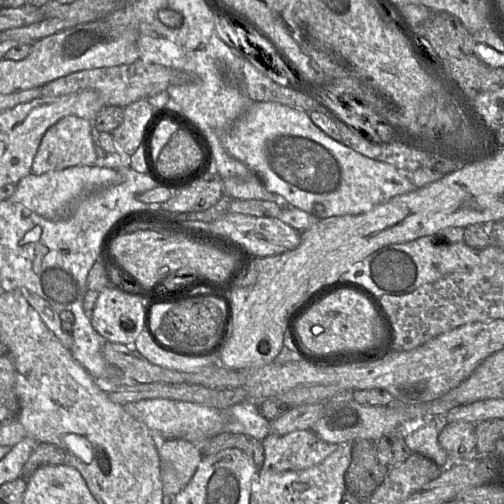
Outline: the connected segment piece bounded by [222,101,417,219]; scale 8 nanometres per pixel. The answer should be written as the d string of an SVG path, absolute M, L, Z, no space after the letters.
M262 101L254 102L248 110L236 120L232 128L222 136L222 146L234 158L244 163L250 168L259 178L270 192L281 195L287 201L288 205L297 207L305 212L308 212L318 219L329 218L333 216L342 215L358 215L372 210L379 204L385 203L395 196L402 195L417 189L417 187L410 180L410 172L400 170L395 166L368 158L350 147L334 140L317 127L310 119L307 112L299 108L293 108L277 102Z

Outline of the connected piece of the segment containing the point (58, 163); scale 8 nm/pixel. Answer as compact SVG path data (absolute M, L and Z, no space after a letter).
M69 115L52 125L43 135L33 159L31 173L41 175L72 166L95 165L97 158L92 124L84 118Z

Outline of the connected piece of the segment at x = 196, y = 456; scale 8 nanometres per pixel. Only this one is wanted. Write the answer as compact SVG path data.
M165 439L159 450L163 494L174 496L192 479L203 454L192 442Z

